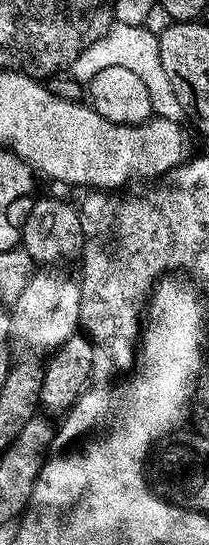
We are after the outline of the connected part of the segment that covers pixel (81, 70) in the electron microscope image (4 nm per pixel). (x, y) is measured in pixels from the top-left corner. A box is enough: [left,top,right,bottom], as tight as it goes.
[72,26,184,120]

